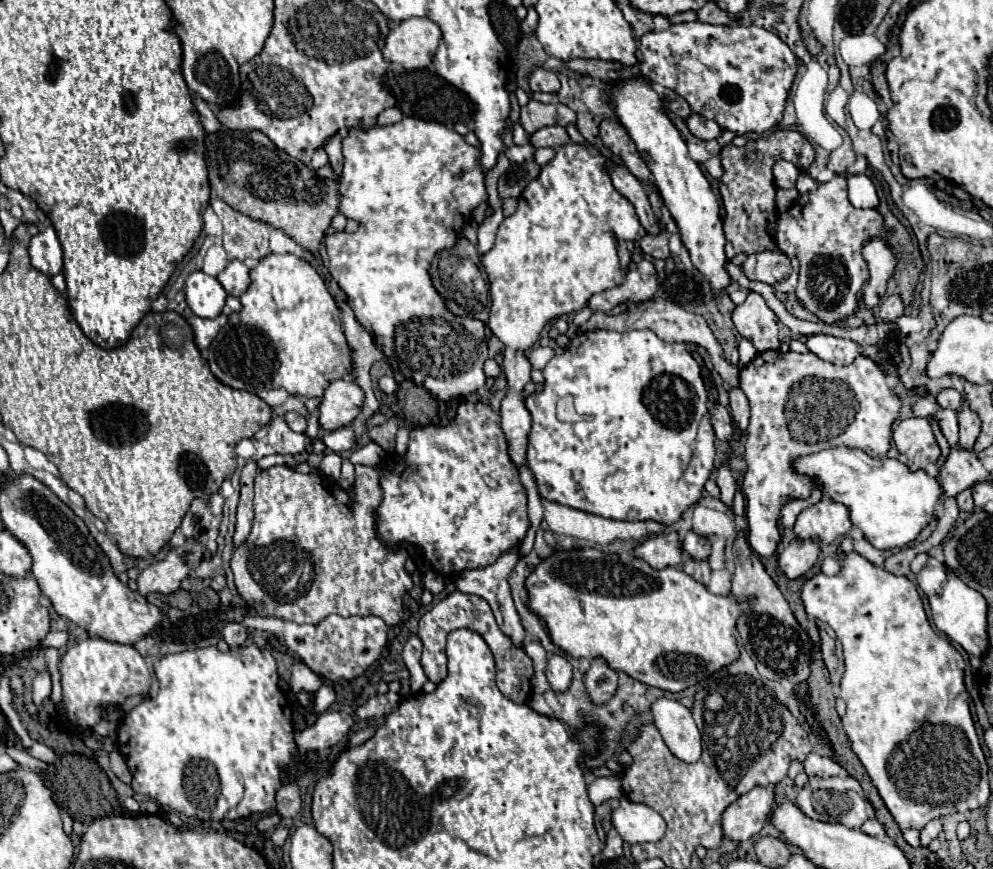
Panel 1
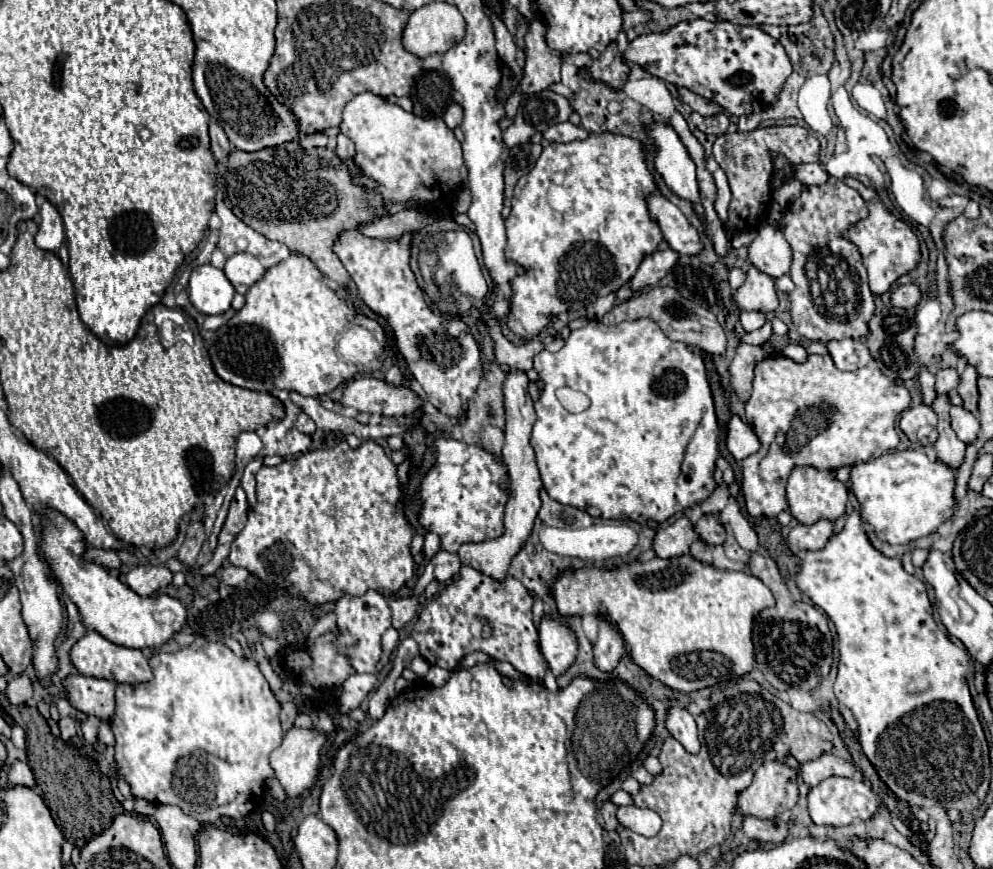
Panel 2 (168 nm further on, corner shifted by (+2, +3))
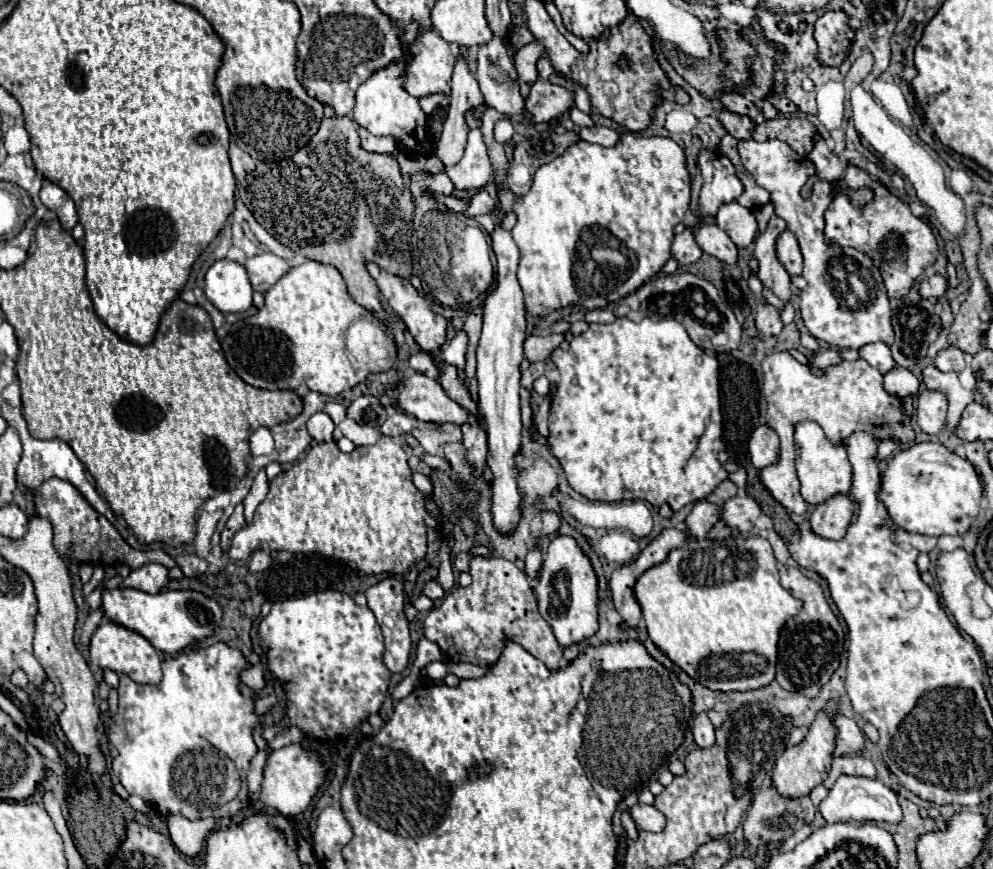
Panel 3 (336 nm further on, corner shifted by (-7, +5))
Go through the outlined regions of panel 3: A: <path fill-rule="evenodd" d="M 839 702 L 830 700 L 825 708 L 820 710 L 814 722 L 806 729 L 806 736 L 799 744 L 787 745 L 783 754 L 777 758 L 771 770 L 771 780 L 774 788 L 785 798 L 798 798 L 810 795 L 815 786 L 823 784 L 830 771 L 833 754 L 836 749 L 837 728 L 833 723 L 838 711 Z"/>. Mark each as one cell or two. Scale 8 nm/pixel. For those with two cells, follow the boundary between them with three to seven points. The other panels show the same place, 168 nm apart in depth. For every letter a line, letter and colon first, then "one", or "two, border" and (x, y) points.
A: one

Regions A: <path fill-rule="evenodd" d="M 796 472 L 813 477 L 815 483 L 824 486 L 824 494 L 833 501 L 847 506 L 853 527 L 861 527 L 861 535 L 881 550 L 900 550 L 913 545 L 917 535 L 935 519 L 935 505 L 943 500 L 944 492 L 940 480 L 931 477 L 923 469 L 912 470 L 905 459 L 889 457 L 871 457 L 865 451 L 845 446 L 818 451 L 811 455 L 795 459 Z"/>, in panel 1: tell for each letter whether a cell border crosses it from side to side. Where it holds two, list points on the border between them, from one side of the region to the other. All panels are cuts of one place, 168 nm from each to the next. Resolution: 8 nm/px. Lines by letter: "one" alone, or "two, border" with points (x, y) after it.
A: one

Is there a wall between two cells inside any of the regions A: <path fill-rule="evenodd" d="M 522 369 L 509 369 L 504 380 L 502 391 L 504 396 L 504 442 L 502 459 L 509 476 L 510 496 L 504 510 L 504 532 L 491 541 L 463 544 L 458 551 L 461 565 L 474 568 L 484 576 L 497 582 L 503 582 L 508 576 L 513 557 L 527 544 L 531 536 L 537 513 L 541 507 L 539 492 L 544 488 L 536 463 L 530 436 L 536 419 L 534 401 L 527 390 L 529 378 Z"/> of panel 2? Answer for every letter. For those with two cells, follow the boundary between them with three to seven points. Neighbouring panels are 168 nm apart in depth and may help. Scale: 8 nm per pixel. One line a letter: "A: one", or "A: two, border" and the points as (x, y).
A: one

